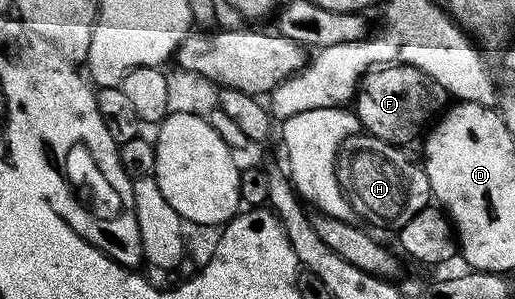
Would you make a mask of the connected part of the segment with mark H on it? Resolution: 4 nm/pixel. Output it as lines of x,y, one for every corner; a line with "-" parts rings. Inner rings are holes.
366,132
349,136
339,146
335,159
335,175
350,213
360,214
368,227
384,226
387,230
398,232
413,216
432,205
429,176
422,165
416,159
414,162
407,152
392,142

